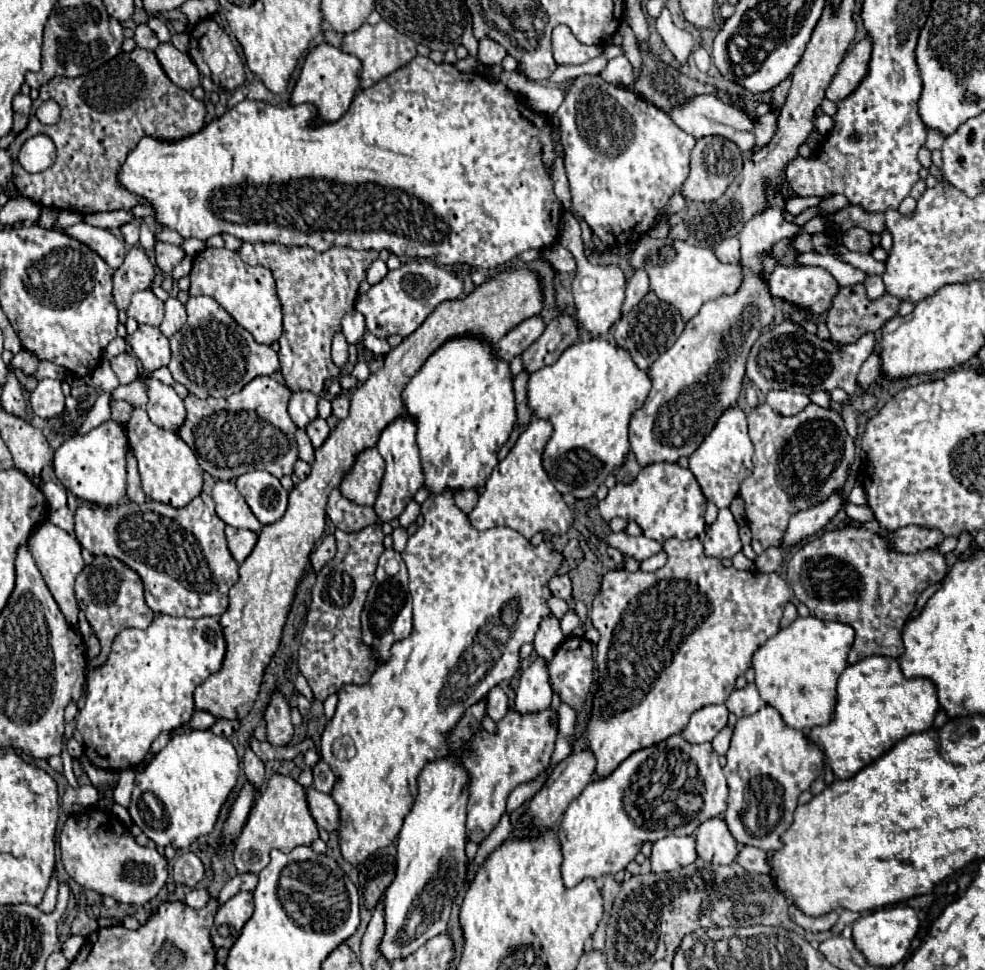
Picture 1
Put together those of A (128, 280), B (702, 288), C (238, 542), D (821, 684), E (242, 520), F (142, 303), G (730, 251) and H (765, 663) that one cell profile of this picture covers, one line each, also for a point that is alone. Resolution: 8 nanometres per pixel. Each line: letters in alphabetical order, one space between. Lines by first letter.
A
B
C
D H
E
F
G

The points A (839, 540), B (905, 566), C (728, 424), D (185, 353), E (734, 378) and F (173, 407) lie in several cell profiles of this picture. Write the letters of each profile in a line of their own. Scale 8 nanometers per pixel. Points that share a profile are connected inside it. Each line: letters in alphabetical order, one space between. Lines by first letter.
A B
C
D
E
F

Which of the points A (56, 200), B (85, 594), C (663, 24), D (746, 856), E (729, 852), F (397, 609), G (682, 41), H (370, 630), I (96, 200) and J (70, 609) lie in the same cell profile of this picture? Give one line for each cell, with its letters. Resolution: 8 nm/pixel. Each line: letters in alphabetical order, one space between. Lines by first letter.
A I
B
C G
D
E
F H
J

